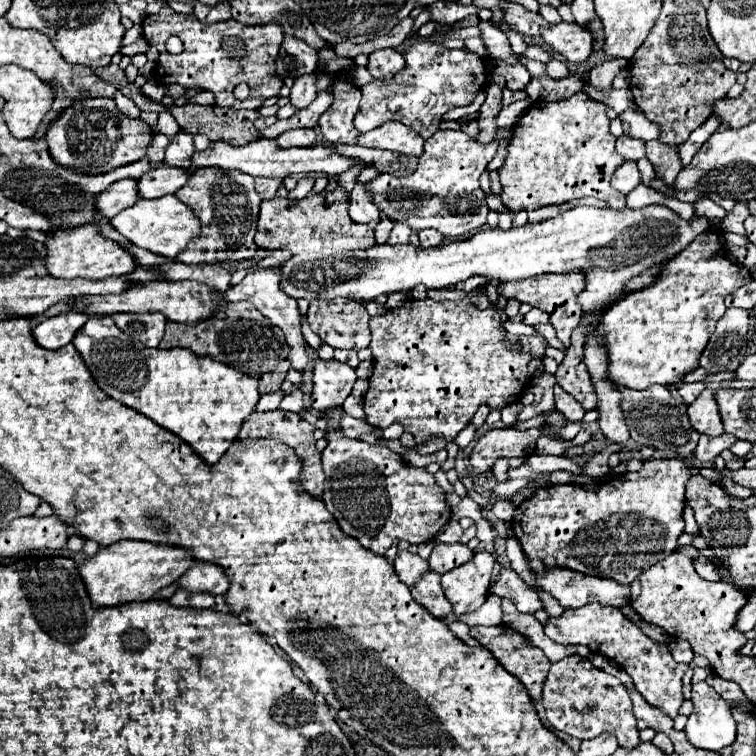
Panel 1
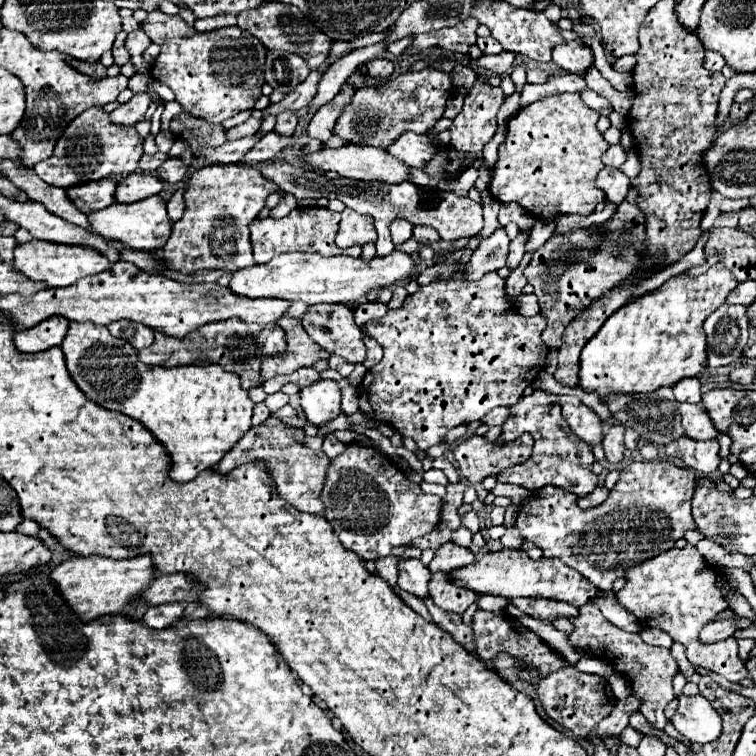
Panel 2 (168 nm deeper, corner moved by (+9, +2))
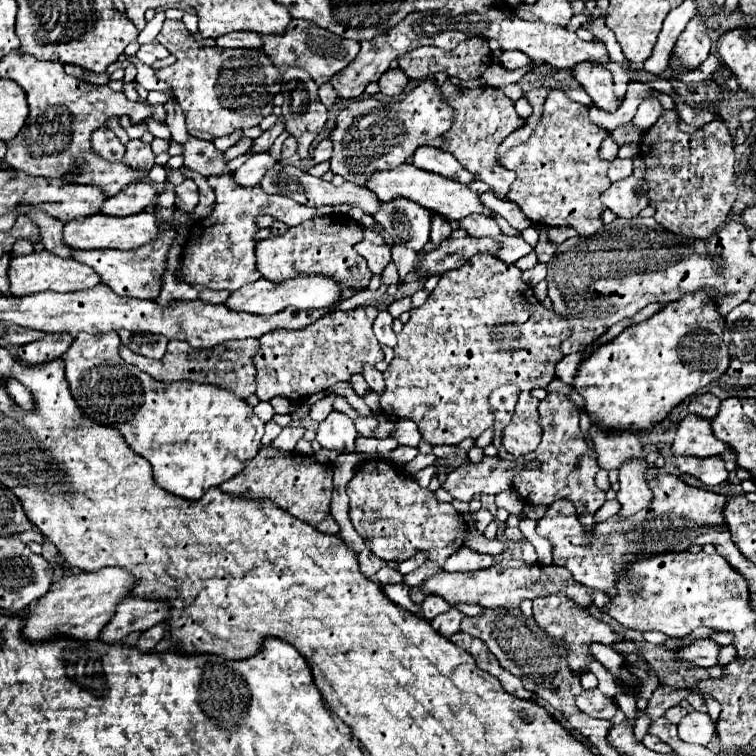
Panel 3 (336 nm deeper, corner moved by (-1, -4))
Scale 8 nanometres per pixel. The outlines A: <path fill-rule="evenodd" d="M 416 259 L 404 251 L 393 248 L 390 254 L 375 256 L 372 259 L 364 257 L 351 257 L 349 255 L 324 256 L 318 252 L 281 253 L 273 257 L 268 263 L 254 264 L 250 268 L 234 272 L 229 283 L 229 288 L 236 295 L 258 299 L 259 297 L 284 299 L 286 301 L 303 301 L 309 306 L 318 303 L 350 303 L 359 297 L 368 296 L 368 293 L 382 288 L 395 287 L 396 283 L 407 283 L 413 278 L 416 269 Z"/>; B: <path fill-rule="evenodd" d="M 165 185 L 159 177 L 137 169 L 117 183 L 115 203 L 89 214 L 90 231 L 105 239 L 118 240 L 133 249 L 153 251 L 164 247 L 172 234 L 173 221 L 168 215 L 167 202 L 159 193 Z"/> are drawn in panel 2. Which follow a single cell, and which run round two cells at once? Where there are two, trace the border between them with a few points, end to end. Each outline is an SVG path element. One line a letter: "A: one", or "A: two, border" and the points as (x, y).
A: one
B: two, border (158, 194), (152, 194), (133, 202), (115, 202)

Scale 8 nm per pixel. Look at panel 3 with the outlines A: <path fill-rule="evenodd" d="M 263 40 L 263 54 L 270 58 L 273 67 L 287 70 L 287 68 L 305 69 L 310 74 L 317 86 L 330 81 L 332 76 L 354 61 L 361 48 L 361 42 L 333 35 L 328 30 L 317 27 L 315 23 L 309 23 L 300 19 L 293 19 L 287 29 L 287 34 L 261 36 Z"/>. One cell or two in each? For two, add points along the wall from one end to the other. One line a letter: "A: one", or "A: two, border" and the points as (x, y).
A: one

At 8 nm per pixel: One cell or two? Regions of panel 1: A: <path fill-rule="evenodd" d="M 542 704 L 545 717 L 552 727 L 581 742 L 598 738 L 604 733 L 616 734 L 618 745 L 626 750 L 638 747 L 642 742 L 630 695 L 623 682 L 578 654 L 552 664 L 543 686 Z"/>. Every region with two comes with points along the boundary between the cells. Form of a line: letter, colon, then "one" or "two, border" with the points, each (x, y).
A: one

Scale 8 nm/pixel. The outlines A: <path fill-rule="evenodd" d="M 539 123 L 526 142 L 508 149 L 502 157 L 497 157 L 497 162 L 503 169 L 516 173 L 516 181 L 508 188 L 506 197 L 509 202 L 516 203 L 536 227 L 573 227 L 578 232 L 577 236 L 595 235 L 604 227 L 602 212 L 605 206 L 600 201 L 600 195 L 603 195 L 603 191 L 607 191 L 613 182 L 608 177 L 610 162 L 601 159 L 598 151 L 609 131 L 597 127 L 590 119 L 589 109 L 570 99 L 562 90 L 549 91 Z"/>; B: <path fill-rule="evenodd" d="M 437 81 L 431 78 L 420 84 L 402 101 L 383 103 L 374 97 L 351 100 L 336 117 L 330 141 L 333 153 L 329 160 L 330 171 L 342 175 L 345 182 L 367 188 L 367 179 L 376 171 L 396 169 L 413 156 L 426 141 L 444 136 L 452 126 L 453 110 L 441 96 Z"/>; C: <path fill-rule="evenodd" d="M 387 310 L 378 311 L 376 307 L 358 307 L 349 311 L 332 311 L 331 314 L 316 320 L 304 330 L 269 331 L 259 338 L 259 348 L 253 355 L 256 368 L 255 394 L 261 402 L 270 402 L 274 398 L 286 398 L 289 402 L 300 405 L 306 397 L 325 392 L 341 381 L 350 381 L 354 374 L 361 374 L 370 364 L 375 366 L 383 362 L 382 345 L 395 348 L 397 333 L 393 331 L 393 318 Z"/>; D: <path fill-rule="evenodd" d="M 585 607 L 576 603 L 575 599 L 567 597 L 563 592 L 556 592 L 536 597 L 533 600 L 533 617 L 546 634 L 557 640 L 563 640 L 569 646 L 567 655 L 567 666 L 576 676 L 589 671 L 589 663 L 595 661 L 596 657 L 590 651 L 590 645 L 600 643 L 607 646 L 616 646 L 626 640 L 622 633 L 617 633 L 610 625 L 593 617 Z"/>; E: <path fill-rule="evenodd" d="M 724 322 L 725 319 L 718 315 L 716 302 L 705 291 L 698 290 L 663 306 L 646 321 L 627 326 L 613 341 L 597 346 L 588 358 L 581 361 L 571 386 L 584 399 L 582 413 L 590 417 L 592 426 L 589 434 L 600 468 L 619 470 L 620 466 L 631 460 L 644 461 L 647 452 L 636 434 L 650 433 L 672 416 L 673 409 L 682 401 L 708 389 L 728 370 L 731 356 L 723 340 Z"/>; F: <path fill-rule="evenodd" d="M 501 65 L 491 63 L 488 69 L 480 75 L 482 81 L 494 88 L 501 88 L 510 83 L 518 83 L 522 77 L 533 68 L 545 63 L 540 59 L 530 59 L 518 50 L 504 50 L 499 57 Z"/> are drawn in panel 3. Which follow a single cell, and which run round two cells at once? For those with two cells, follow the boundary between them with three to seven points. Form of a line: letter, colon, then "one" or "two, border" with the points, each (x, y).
A: one
B: one
C: two, border (380, 311), (375, 316), (372, 324), (373, 335), (380, 344)
D: one
E: two, border (592, 425), (609, 433), (628, 432), (635, 434)
F: two, border (530, 59), (526, 66), (511, 70), (501, 65)

